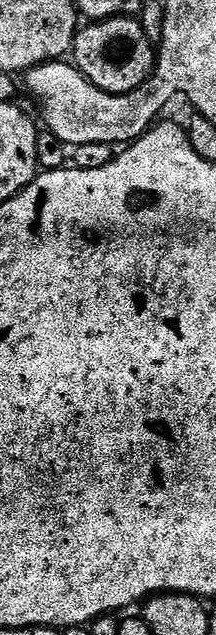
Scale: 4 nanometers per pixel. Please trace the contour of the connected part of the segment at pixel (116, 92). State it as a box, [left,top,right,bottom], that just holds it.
[71,16,157,98]

